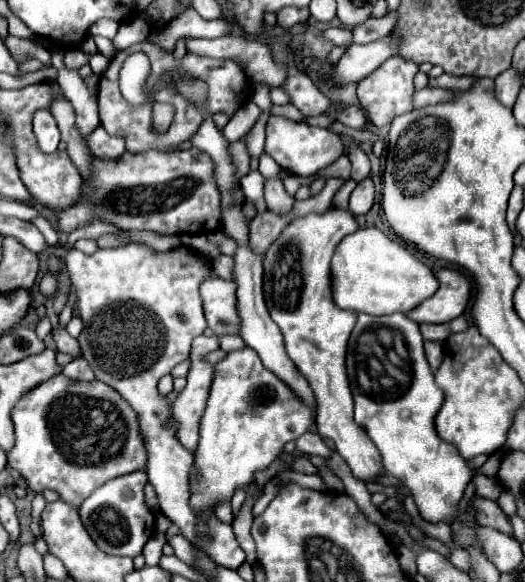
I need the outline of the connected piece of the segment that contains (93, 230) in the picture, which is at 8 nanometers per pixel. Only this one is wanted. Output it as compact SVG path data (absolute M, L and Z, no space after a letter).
M94 220L92 224L82 226L82 228L78 228L76 232L69 234L68 246L73 247L74 242L76 242L76 240L80 240L80 238L90 238L90 240L94 240L94 238L98 238L98 236L102 236L102 234L112 234L112 232L118 232L118 228L114 228L114 226L106 224L106 222Z

